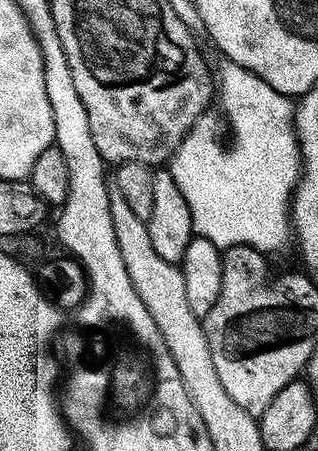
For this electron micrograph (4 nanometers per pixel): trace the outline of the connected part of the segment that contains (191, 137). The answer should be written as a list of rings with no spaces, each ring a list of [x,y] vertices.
[[[227,62],[226,68],[223,69],[222,75],[220,71],[220,99],[222,95],[222,111],[226,114],[226,119],[230,122],[230,131],[234,134],[234,140],[231,141],[230,147],[225,147],[218,140],[218,135],[214,132],[214,127],[207,121],[199,122],[186,135],[185,141],[178,146],[173,159],[169,160],[168,168],[172,177],[179,186],[181,193],[184,195],[188,208],[191,209],[192,225],[194,226],[193,234],[195,236],[212,241],[212,245],[216,245],[219,249],[227,247],[255,247],[263,253],[271,253],[270,251],[278,251],[286,242],[292,239],[292,220],[290,217],[291,199],[295,187],[298,185],[300,172],[302,170],[302,152],[298,146],[298,134],[294,132],[294,108],[295,104],[291,102],[285,95],[281,95],[276,89],[272,89],[272,85],[268,85],[260,77],[256,77],[256,73],[252,73],[248,69],[238,67],[235,63]]]

